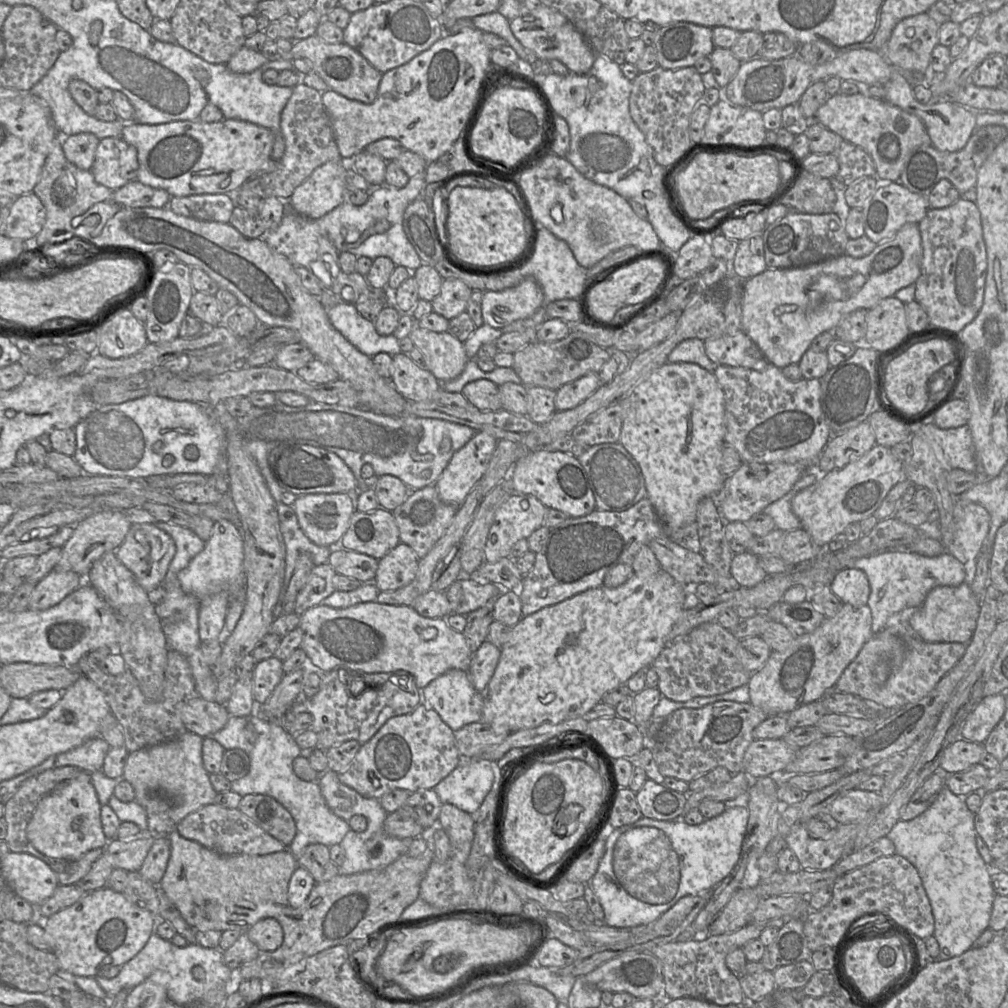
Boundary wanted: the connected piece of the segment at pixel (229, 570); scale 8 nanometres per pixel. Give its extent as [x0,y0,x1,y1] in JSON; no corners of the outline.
[177,519,245,599]

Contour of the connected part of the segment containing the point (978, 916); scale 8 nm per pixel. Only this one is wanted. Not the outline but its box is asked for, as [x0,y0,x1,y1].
[886,787,996,960]

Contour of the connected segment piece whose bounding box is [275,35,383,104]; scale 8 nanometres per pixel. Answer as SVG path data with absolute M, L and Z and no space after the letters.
M313 35L293 42L289 52L282 55L279 55L278 52L275 54L276 60L297 58L310 60L313 72L318 74L331 90L342 96L365 104L370 104L376 99L383 73L375 69L358 51L344 42L329 44L324 42L319 36Z

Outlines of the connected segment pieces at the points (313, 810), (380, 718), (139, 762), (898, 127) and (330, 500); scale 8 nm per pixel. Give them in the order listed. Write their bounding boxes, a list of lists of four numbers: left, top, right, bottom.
[[208,715,350,859],[303,669,422,751],[122,731,217,824],[813,92,931,182],[292,493,355,547]]

